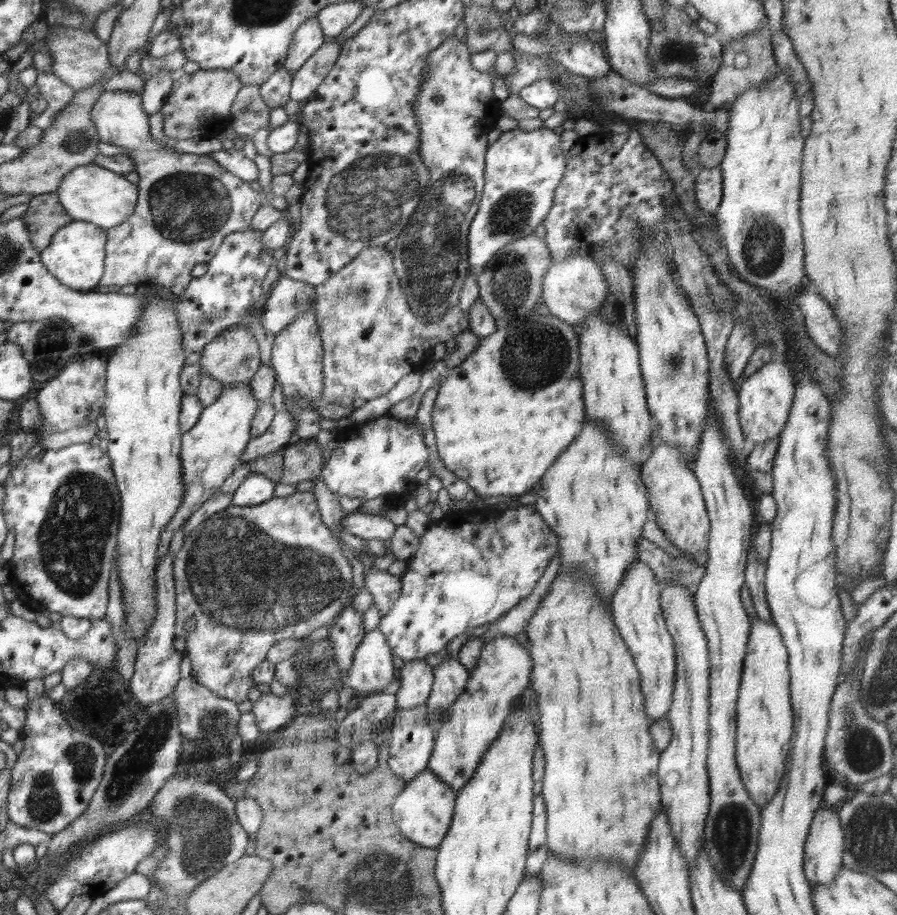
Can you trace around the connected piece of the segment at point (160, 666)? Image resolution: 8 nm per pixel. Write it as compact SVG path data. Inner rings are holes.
M183 528L175 533L174 539L170 542L170 550L164 556L164 560L158 564L156 569L156 617L144 635L142 643L139 643L137 650L134 674L129 684L130 692L141 703L156 704L164 700L164 696L172 693L178 684L180 677L180 664L183 657L182 652L177 651L173 642L176 636L176 603L175 603L175 584L173 576L174 555L183 545Z

